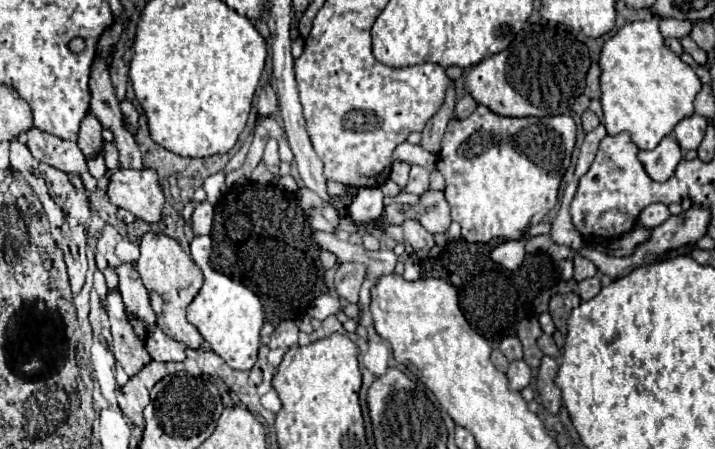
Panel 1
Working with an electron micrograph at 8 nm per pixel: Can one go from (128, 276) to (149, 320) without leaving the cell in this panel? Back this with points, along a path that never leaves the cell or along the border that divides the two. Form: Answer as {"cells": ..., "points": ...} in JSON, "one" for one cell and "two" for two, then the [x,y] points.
{"cells":"one","points":[[137,297]]}

